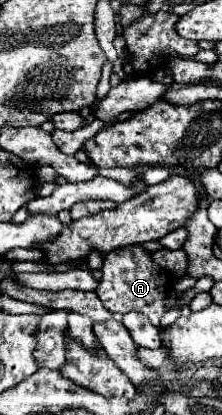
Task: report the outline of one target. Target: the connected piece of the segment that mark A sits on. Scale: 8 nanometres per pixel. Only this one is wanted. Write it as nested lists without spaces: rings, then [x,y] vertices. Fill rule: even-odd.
[[[131,245],[125,249],[115,249],[103,257],[103,277],[97,287],[97,295],[103,301],[103,305],[113,313],[143,313],[151,319],[153,325],[159,325],[161,315],[165,313],[163,299],[171,287],[171,275],[169,271],[161,269],[151,261],[149,251],[145,251],[141,245]]]

